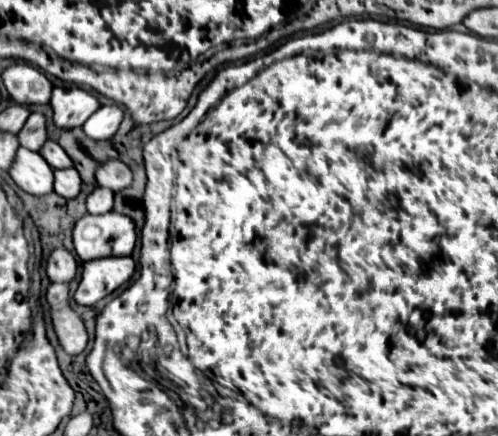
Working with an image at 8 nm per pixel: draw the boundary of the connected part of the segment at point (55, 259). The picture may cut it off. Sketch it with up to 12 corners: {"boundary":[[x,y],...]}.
{"boundary":[[56,248],[46,260],[50,282],[76,276],[74,256]]}

